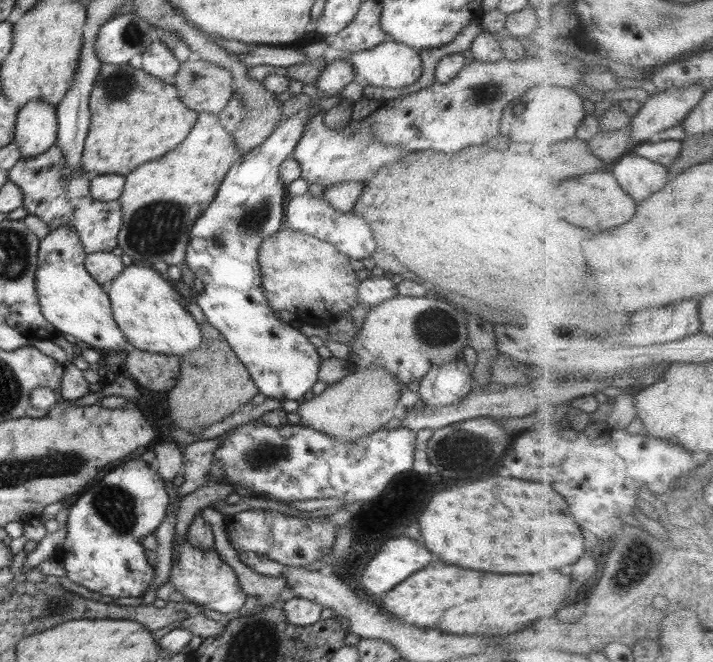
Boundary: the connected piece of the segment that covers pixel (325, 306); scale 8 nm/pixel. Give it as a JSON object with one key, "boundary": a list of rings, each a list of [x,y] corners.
{"boundary":[[[283,226],[272,236],[264,238],[258,246],[258,264],[262,275],[262,289],[266,302],[276,310],[293,314],[298,323],[326,327],[337,315],[358,305],[360,280],[350,265],[350,258],[338,252],[330,242]]]}

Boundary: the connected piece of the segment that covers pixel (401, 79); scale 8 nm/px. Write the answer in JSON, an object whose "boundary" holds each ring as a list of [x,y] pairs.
{"boundary":[[[387,40],[382,44],[373,46],[369,50],[352,53],[347,62],[354,66],[354,72],[361,84],[380,86],[380,88],[404,88],[418,80],[422,74],[423,63],[419,52],[406,44]]]}

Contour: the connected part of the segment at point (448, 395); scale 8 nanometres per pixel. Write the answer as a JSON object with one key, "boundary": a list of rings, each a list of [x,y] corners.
{"boundary":[[[464,360],[433,366],[419,380],[418,395],[426,406],[444,407],[457,404],[472,390],[475,379]]]}

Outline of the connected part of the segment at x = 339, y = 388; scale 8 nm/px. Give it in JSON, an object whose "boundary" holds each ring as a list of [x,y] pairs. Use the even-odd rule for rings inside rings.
{"boundary":[[[352,369],[341,381],[328,385],[319,396],[300,403],[297,414],[302,426],[314,428],[338,441],[354,441],[382,427],[399,413],[401,391],[405,388],[388,369]]]}

